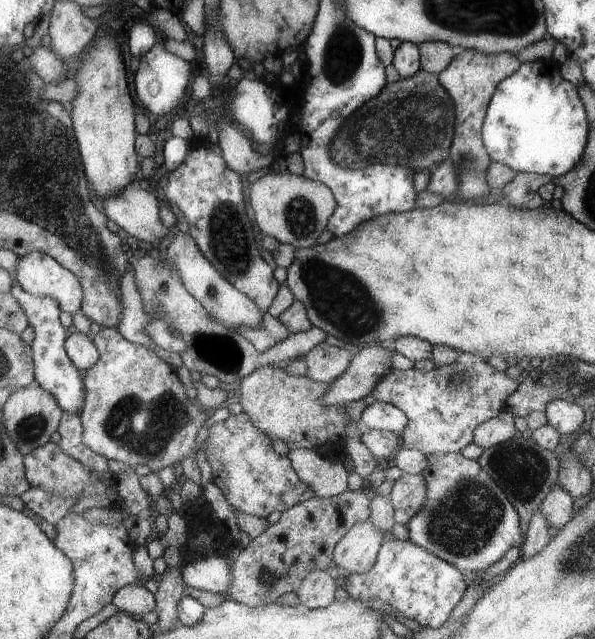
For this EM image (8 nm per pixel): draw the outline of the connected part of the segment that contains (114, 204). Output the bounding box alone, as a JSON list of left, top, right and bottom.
[103,183,172,242]

